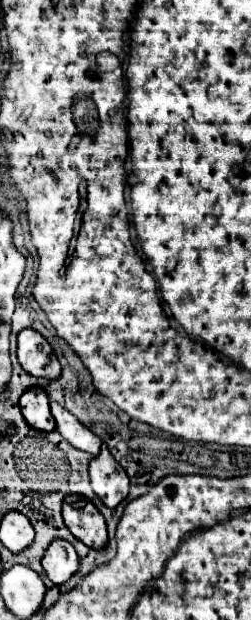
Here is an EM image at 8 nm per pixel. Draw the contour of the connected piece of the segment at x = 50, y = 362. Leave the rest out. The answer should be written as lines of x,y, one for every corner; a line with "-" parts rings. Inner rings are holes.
23,329
19,333
17,359
21,367
33,377
57,379
61,375
61,365
51,345
33,329

